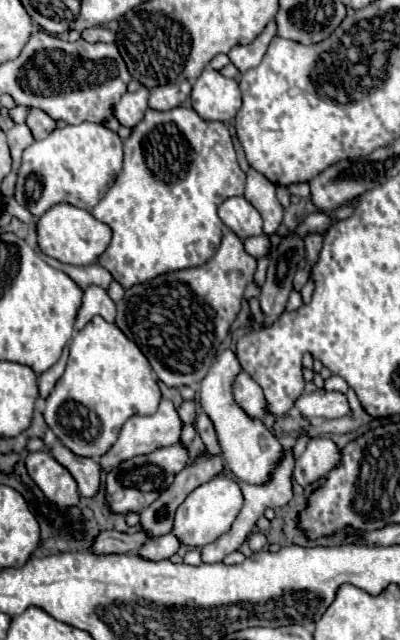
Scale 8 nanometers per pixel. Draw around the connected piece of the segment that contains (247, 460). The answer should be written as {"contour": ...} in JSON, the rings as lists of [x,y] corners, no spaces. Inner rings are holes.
{"contour":[[[224,350],[222,354],[218,354],[200,384],[200,406],[202,406],[202,410],[206,410],[206,414],[210,416],[212,424],[216,428],[222,456],[224,456],[230,472],[234,474],[234,478],[244,484],[264,484],[264,482],[270,482],[272,470],[278,466],[278,462],[284,456],[284,448],[280,446],[278,438],[272,436],[270,430],[260,420],[250,418],[234,402],[232,382],[236,380],[236,376],[240,372],[242,372],[242,366],[232,350]]]}

